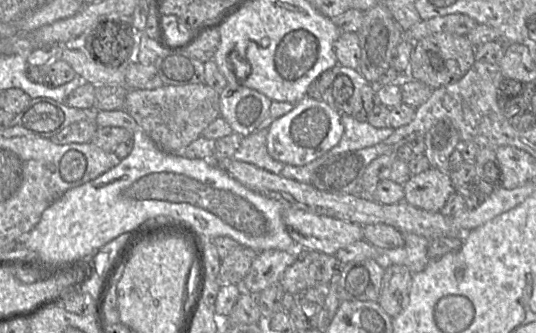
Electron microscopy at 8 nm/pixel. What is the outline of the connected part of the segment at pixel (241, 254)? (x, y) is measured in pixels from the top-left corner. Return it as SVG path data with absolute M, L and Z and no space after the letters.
M238 245L221 260L219 281L222 284L241 285L258 252L250 247Z

